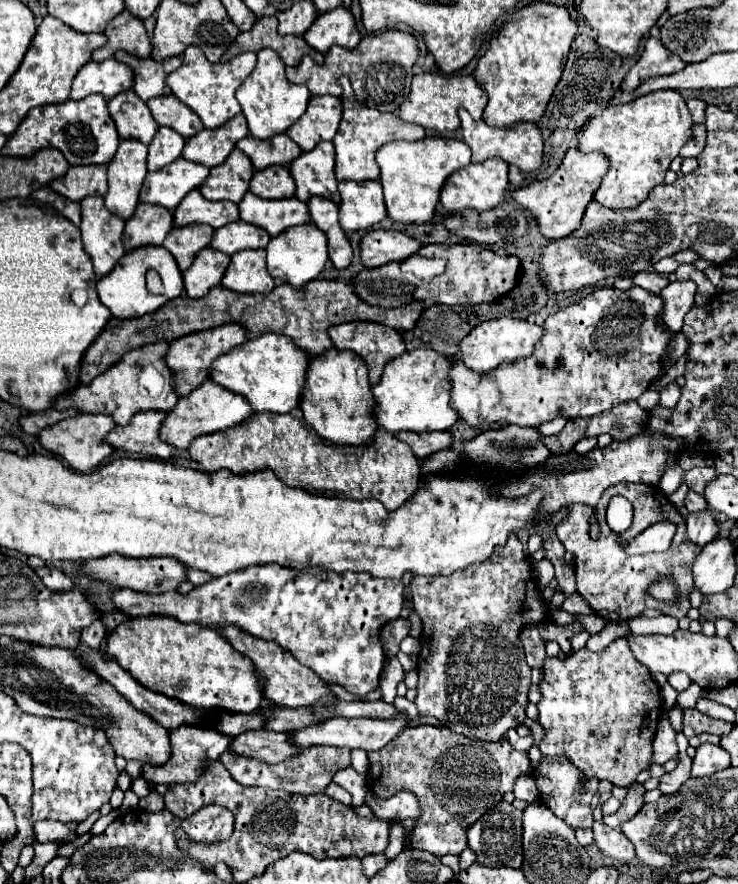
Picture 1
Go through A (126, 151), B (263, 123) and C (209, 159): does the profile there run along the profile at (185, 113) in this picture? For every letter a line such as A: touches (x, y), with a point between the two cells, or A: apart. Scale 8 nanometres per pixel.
A: apart
B: apart
C: touches (194, 135)

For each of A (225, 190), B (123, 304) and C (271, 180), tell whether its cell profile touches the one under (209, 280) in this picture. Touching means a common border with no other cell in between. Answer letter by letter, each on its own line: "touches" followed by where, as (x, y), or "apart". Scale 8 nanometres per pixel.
A: apart
B: touches (183, 280)
C: apart

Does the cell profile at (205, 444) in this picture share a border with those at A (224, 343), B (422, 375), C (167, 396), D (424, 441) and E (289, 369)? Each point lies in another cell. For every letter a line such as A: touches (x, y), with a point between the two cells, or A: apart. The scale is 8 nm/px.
A: apart
B: touches (387, 431)
C: apart
D: touches (409, 447)
E: touches (277, 413)

